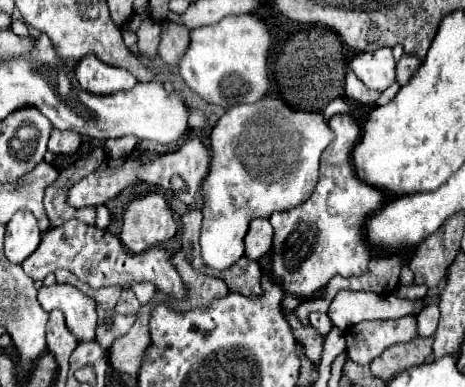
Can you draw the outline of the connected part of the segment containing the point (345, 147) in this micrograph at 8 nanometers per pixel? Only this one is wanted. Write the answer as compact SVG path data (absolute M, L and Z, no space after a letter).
M332 116L328 124L334 132L334 142L322 154L320 178L318 178L316 190L312 192L312 196L304 204L296 206L288 212L280 212L280 214L270 216L270 224L274 228L270 274L278 284L282 282L282 290L286 294L292 294L302 300L312 298L312 294L316 294L320 288L324 288L328 284L328 280L336 274L360 276L366 272L366 266L372 260L374 252L364 242L364 224L366 224L368 216L372 216L384 204L384 192L360 182L354 174L352 164L350 164L350 152L360 136L360 126L356 124L356 120L350 116Z

